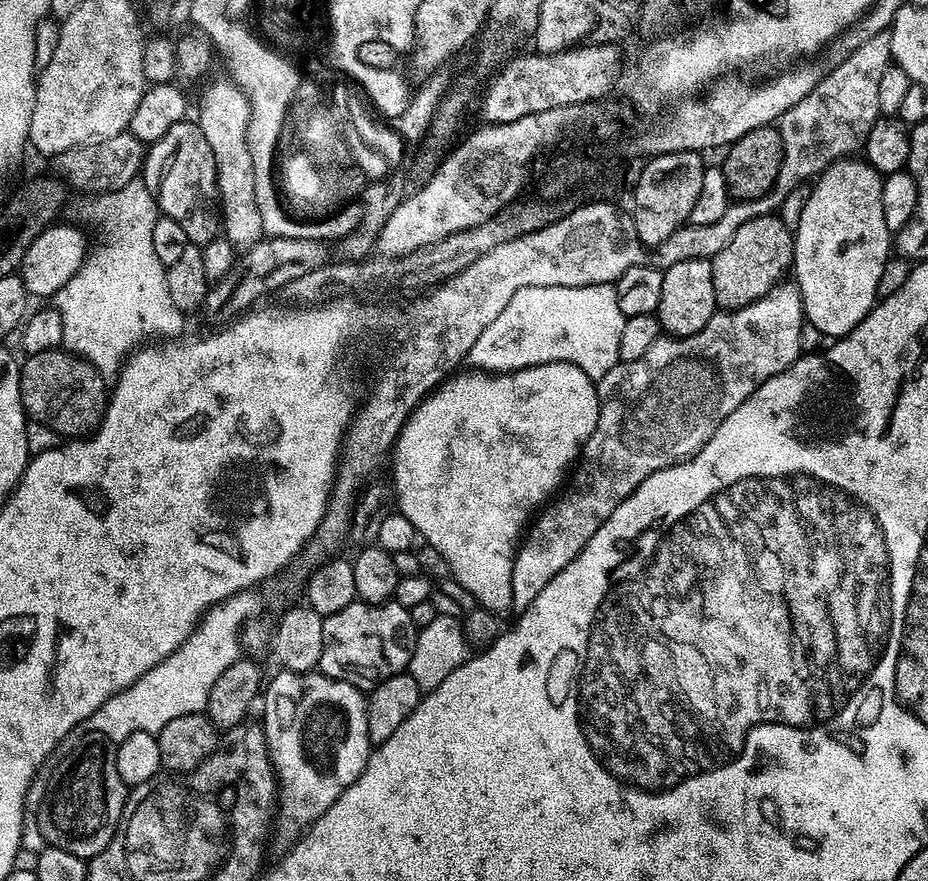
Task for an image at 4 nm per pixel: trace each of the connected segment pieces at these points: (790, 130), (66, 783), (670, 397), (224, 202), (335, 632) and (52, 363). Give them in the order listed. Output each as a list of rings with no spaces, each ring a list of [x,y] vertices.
[[[881,34],[860,44],[825,77],[823,75],[817,79],[806,98],[790,106],[790,110],[786,110],[786,114],[779,118],[778,127],[784,153],[772,189],[757,200],[729,203],[726,214],[722,214],[718,222],[710,222],[710,226],[694,226],[690,223],[681,225],[655,249],[655,267],[663,270],[674,266],[674,262],[690,262],[690,258],[711,260],[718,254],[718,250],[722,250],[722,246],[726,246],[726,242],[730,242],[730,238],[734,238],[734,233],[738,231],[738,226],[742,226],[742,222],[775,213],[792,190],[807,185],[840,159],[847,159],[857,153],[880,118],[879,83],[891,62],[890,35]]]
[[[95,734],[85,737],[65,754],[64,761],[57,766],[48,784],[48,793],[40,804],[36,824],[44,835],[45,845],[70,850],[70,854],[78,854],[90,861],[112,841],[120,828],[130,788],[118,774],[116,749],[112,741]]]
[[[781,282],[774,285],[765,296],[758,298],[754,302],[750,302],[746,306],[731,310],[718,310],[710,318],[710,322],[706,322],[706,326],[702,326],[702,330],[698,330],[698,334],[690,334],[689,336],[661,335],[660,338],[646,350],[646,354],[643,354],[642,358],[635,359],[634,361],[621,362],[612,367],[596,384],[596,393],[600,399],[598,426],[594,426],[594,434],[590,434],[590,438],[584,444],[578,457],[578,463],[571,473],[570,483],[567,485],[567,488],[569,487],[568,493],[566,493],[564,497],[561,495],[555,502],[549,503],[547,507],[535,517],[534,523],[527,529],[526,535],[521,539],[516,549],[514,570],[510,574],[511,609],[518,614],[528,609],[529,606],[533,604],[534,598],[536,598],[546,586],[550,586],[552,579],[562,570],[566,570],[566,566],[570,566],[570,562],[574,562],[574,558],[578,558],[578,554],[582,554],[586,542],[590,542],[590,538],[594,538],[594,534],[598,534],[602,522],[606,522],[606,518],[610,518],[610,514],[614,514],[614,510],[618,510],[621,502],[626,498],[630,498],[630,494],[634,494],[638,490],[638,486],[642,486],[642,482],[646,482],[646,478],[650,478],[650,474],[658,474],[658,470],[666,470],[675,464],[683,464],[684,461],[690,459],[691,456],[697,456],[702,450],[702,446],[706,446],[706,442],[710,442],[714,430],[718,430],[718,426],[722,426],[722,422],[726,422],[726,418],[730,418],[730,414],[734,414],[734,410],[738,410],[738,406],[742,406],[742,402],[746,398],[750,398],[750,394],[754,394],[754,390],[758,390],[758,386],[762,386],[762,382],[774,378],[774,374],[786,370],[794,361],[800,359],[802,355],[804,323],[804,303],[800,297],[799,286],[794,282]]]
[[[232,78],[212,80],[200,96],[198,123],[210,150],[214,150],[216,185],[220,191],[222,236],[233,246],[255,244],[265,235],[262,214],[258,210],[258,198],[254,190],[254,162],[248,145],[248,127],[252,107],[248,95]]]
[[[353,602],[323,619],[322,652],[318,668],[325,676],[368,690],[381,680],[397,676],[407,669],[418,629],[412,625],[408,610],[402,606],[395,602]]]
[[[63,347],[42,350],[25,361],[20,364],[20,397],[25,413],[50,426],[61,438],[80,438],[91,433],[108,406],[110,388],[105,376],[91,362]]]

